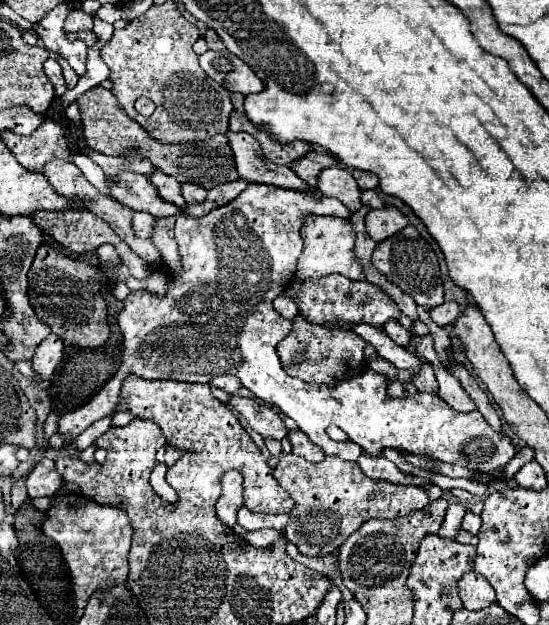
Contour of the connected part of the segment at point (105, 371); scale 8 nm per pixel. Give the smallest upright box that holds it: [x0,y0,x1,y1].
[47,183,517,471]

